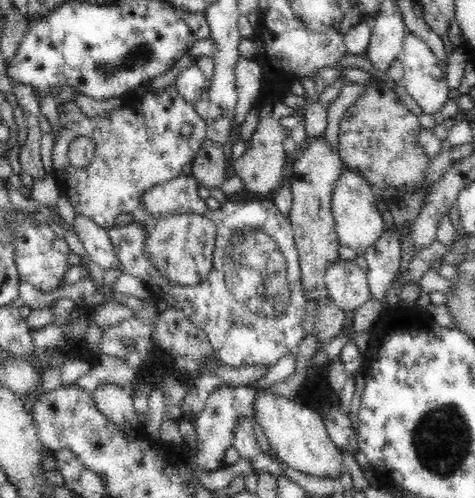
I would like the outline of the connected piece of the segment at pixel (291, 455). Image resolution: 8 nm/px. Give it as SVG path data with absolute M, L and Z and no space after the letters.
M268 387L258 389L253 402L252 421L264 429L264 434L280 461L304 474L338 480L345 476L341 450L326 433L322 417L310 406L294 402L284 396L274 395Z

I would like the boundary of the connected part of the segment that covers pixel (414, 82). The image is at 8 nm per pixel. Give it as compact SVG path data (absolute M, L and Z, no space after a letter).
M408 32L402 46L398 59L403 66L403 80L408 93L419 104L423 110L422 113L434 116L436 125L443 124L446 118L442 116L440 110L448 98L448 92L450 92L446 74L447 63L439 60L428 44L414 33Z

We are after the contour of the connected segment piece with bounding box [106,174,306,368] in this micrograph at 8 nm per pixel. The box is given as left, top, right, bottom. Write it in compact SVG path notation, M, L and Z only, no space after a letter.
M180 175L164 184L152 186L142 194L142 205L152 215L161 217L170 213L196 213L210 219L217 227L216 246L214 246L214 264L204 280L190 287L161 290L156 286L156 280L165 276L159 272L151 260L145 256L146 228L134 222L130 225L109 229L107 232L122 272L138 278L144 286L167 306L181 310L192 324L202 329L212 345L213 354L218 355L222 363L242 368L249 366L274 366L284 354L296 354L298 342L306 337L302 320L305 318L306 295L299 276L298 249L295 248L295 238L291 220L284 216L280 209L270 200L250 200L231 204L229 207L213 211L206 201L198 195L200 185L194 175Z

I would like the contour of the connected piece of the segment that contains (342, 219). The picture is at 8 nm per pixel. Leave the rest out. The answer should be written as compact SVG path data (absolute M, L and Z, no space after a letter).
M345 168L341 170L341 175L335 182L333 190L333 215L336 220L335 230L339 246L348 246L352 248L358 255L364 253L387 231L382 214L378 211L376 205L377 195L373 191L370 183L366 181L366 177L356 169Z

